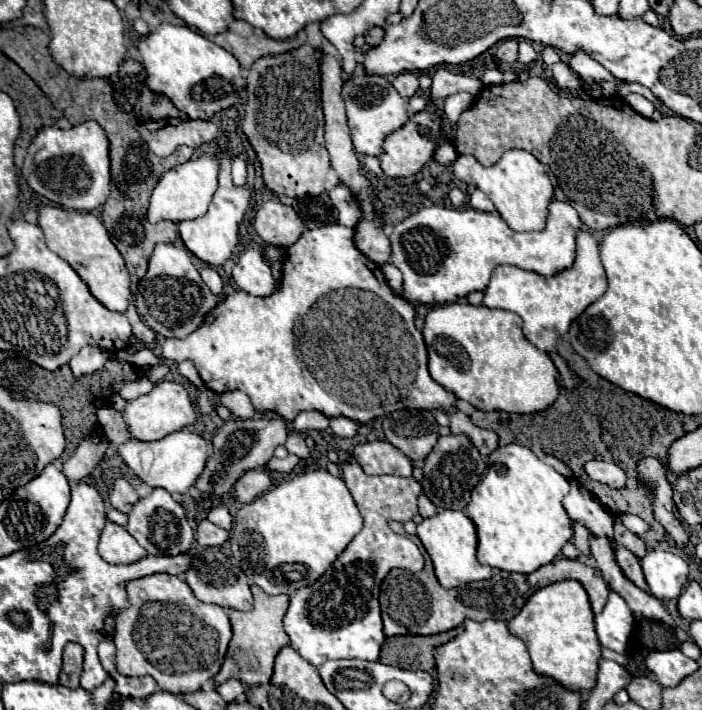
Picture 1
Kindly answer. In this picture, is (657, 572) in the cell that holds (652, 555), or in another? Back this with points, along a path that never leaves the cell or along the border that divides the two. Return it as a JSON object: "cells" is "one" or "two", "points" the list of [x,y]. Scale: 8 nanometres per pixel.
{"cells":"one","points":[[652,564]]}

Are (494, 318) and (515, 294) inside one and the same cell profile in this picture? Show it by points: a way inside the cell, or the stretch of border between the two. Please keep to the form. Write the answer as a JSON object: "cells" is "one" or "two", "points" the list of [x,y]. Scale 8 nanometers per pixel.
{"cells":"two","points":[[482,304],[492,309],[503,309],[517,313],[522,318],[522,331],[528,338],[528,341],[531,341],[538,349],[549,353]]}

